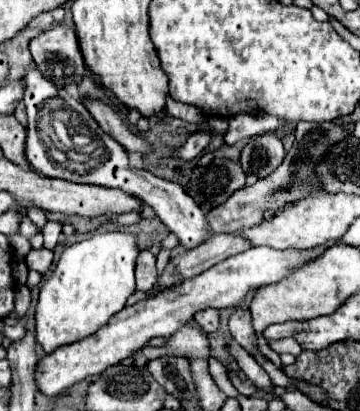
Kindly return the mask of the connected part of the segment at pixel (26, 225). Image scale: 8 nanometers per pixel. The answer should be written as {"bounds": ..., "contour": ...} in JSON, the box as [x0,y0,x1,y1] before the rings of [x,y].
{"bounds":[18,215,40,239],"contour":[[[24,215],[22,223],[20,223],[20,231],[18,231],[18,235],[26,237],[26,239],[32,239],[36,233],[40,233],[40,229],[38,229],[30,219],[28,219],[28,215]]]}

